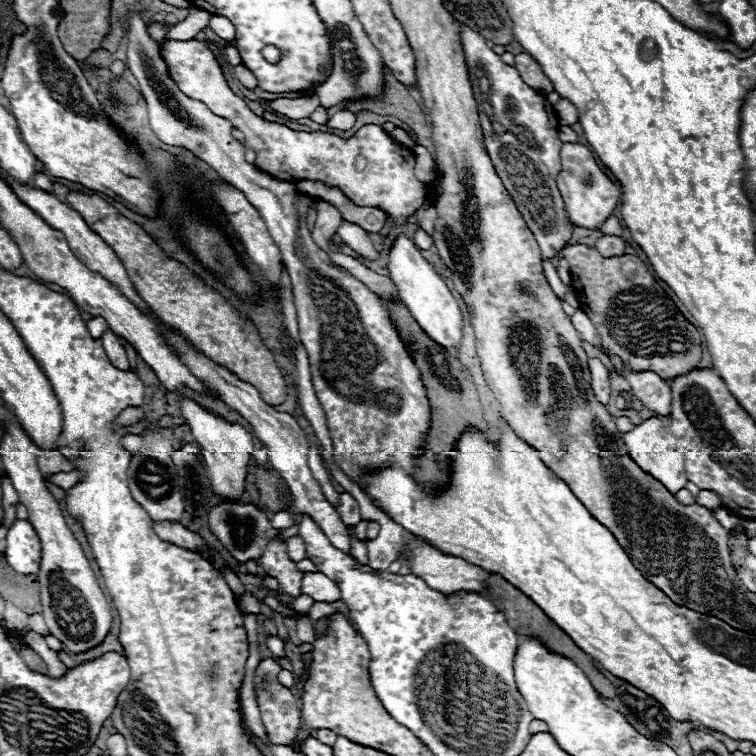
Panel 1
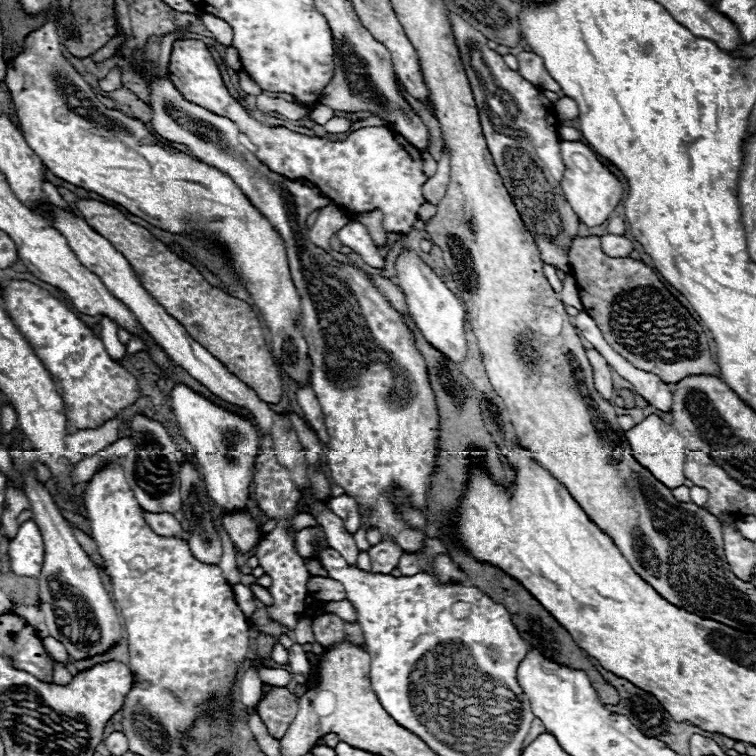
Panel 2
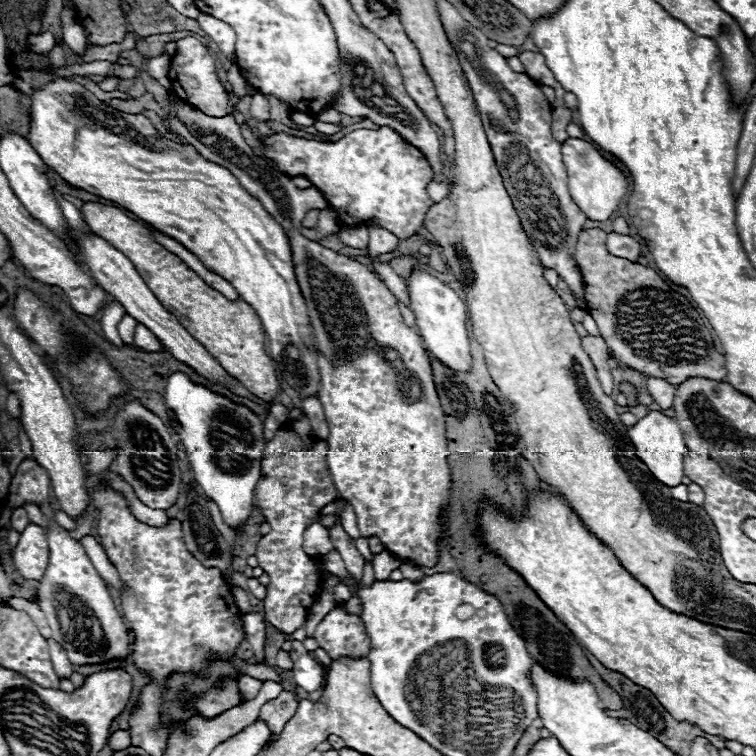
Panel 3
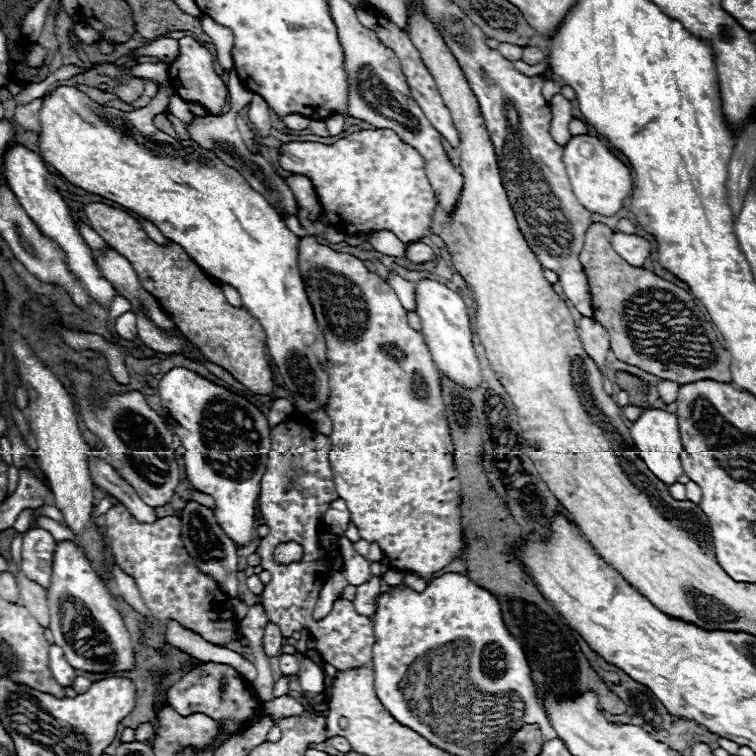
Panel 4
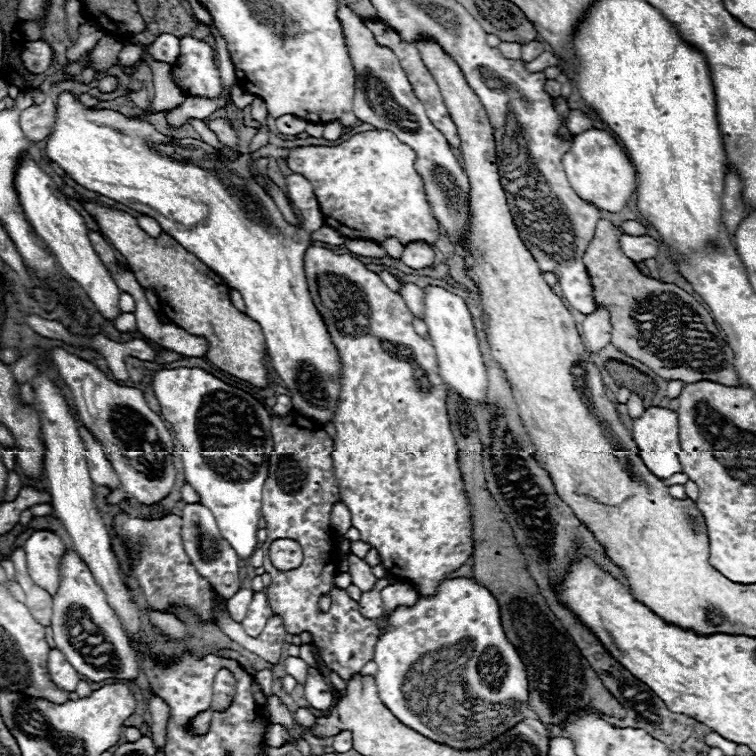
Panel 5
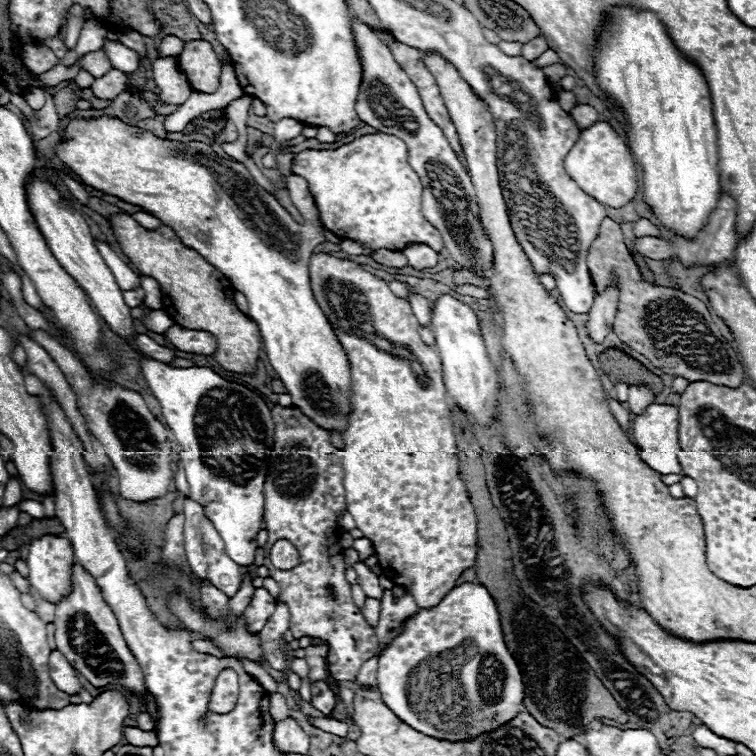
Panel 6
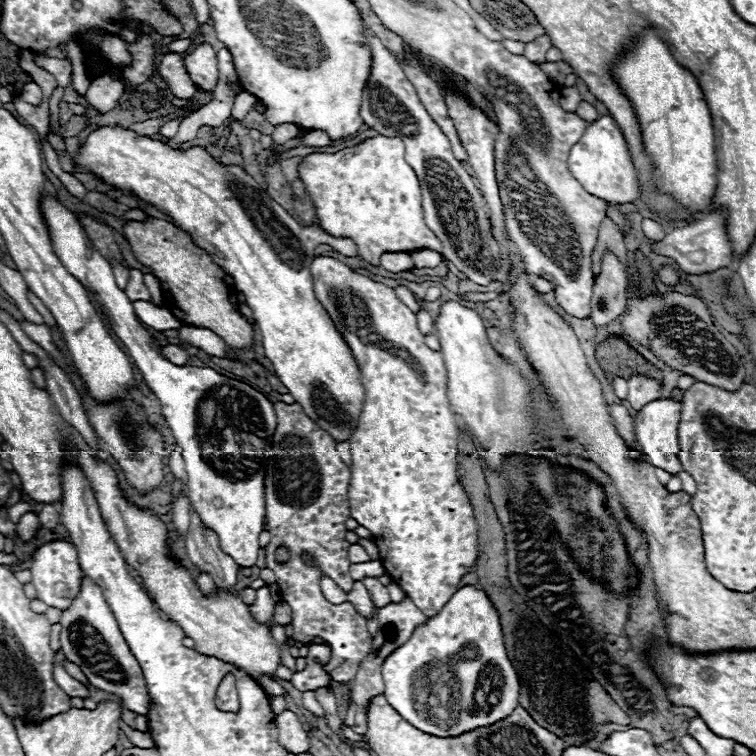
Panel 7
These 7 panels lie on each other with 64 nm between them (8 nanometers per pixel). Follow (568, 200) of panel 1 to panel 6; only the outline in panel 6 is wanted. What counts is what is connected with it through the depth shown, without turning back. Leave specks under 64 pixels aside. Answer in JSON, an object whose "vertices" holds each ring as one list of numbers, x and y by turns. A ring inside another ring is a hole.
{"vertices":[[596,122,580,134,576,146,572,146,572,150,564,158,564,168,582,192,586,192,602,206,622,208,632,202,638,192,638,172,634,156,626,140,608,122]]}

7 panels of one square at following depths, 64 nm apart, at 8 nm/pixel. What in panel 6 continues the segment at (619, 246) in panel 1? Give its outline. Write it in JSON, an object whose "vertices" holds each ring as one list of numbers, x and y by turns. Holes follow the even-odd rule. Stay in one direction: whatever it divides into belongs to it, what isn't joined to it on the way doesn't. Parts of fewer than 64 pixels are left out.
{"vertices":[[722,194,716,212,710,218,708,228,696,238,696,242,686,242,682,238,670,238,670,240,660,240,654,236,642,236,636,238,634,242,634,250,632,254,640,254,652,260,662,260,668,256,680,258,686,266,708,266,714,262,722,262,722,260,732,260,734,258,734,250,736,250,736,200,730,194]]}

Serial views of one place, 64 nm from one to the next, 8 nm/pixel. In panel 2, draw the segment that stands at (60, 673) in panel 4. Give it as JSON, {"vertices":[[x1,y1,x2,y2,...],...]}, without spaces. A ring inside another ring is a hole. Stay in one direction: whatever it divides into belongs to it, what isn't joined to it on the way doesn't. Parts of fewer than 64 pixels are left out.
{"vertices":[[48,636,48,638,44,638,44,644,46,644,46,648,52,652,52,656,58,660,58,662,68,662,68,652,66,652,66,648,60,644,60,642,56,642,52,636]]}

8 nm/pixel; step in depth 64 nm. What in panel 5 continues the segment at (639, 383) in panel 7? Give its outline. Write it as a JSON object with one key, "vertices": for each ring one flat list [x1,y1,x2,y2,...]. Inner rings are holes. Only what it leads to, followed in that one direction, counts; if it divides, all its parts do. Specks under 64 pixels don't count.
{"vertices":[[636,394,630,396,630,400,626,402,626,408,628,408,628,416,634,418,634,420,640,418,640,414,644,412,644,404,642,404,642,400]]}

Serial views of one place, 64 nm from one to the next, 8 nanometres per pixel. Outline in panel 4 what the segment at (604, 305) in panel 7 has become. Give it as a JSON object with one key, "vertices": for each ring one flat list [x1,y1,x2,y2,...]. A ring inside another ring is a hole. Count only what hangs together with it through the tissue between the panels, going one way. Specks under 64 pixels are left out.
{"vertices":[[582,318,580,320,580,342,586,350,586,354,596,362,600,374,602,374,602,382,604,382,604,390,612,396,614,390,612,390,612,382,606,378,604,374,604,362,606,362,606,352,610,348,610,342,608,342,608,334,606,330,594,320,594,318]]}

